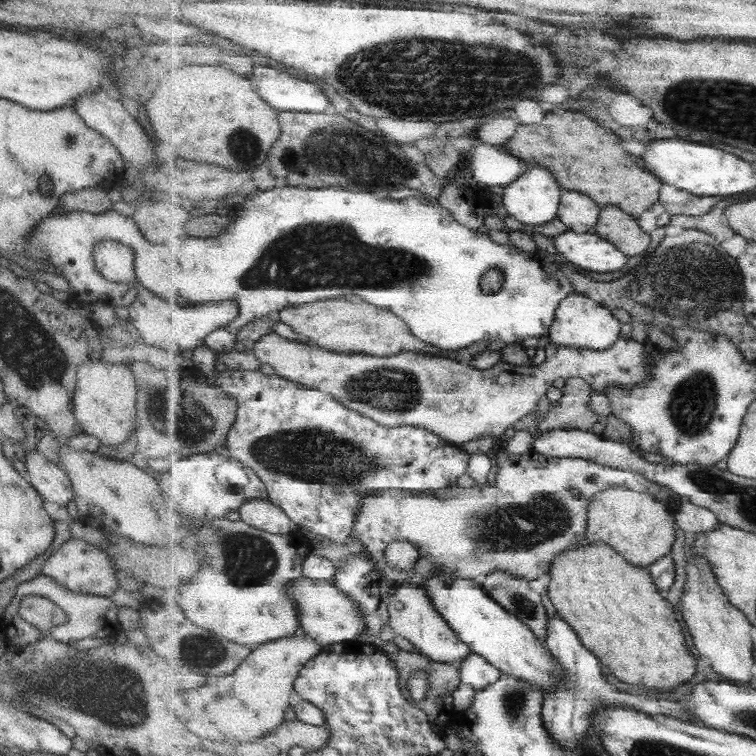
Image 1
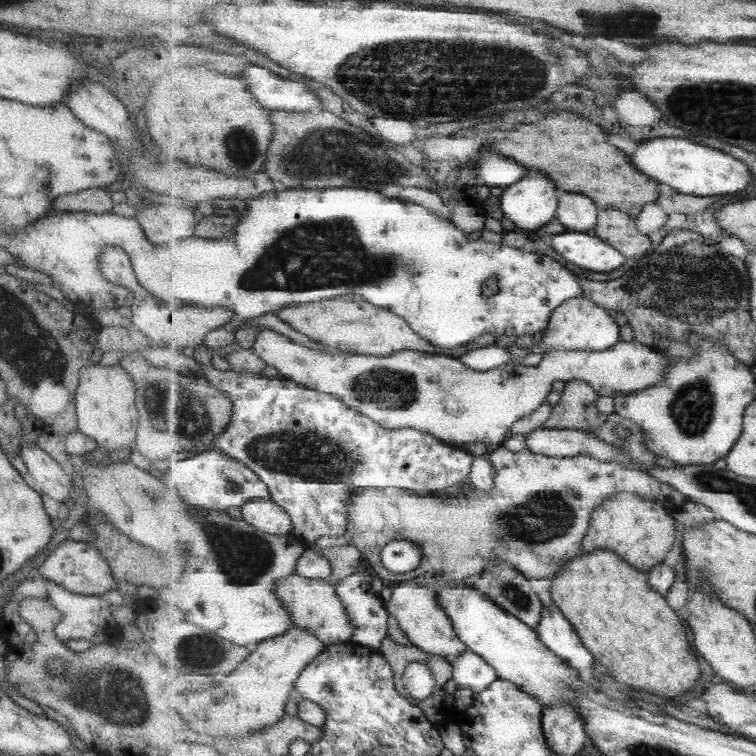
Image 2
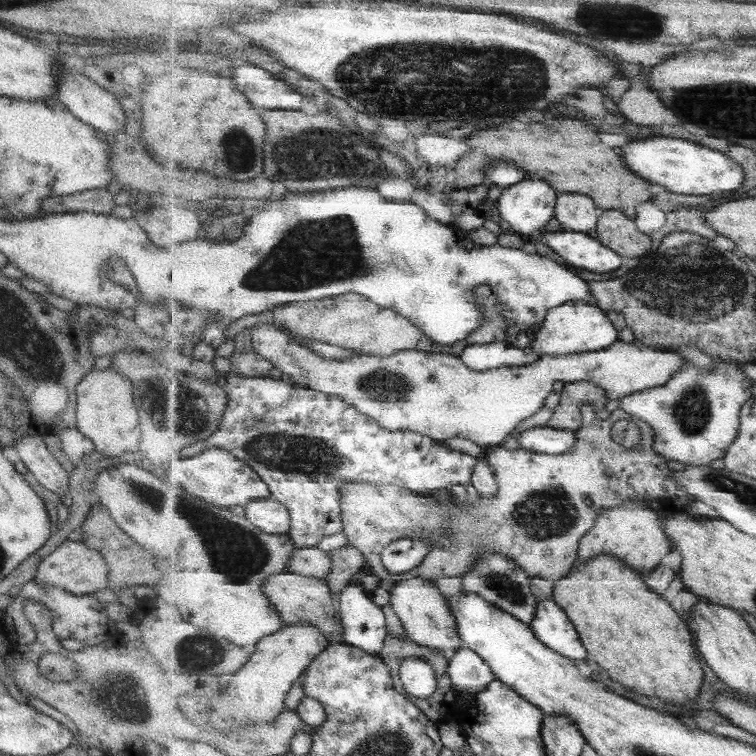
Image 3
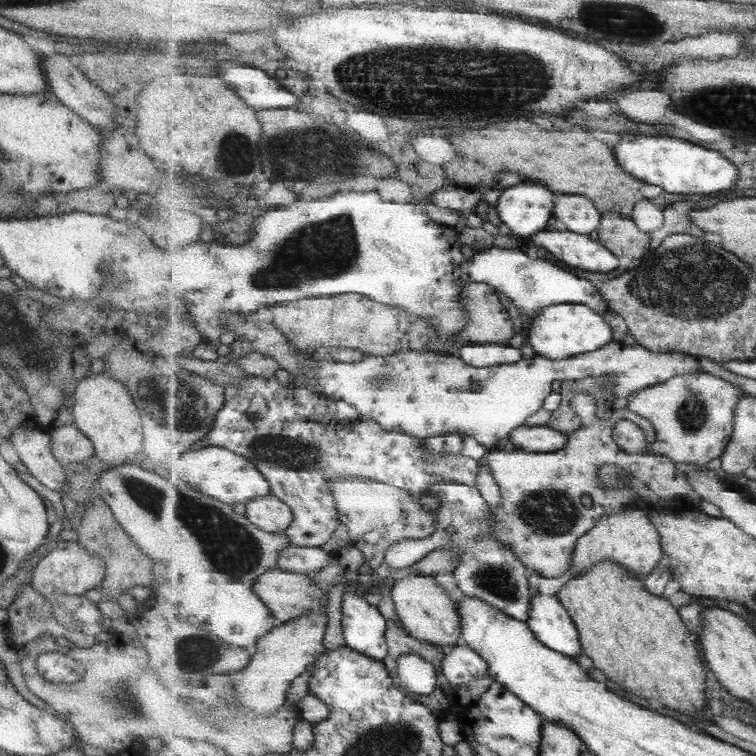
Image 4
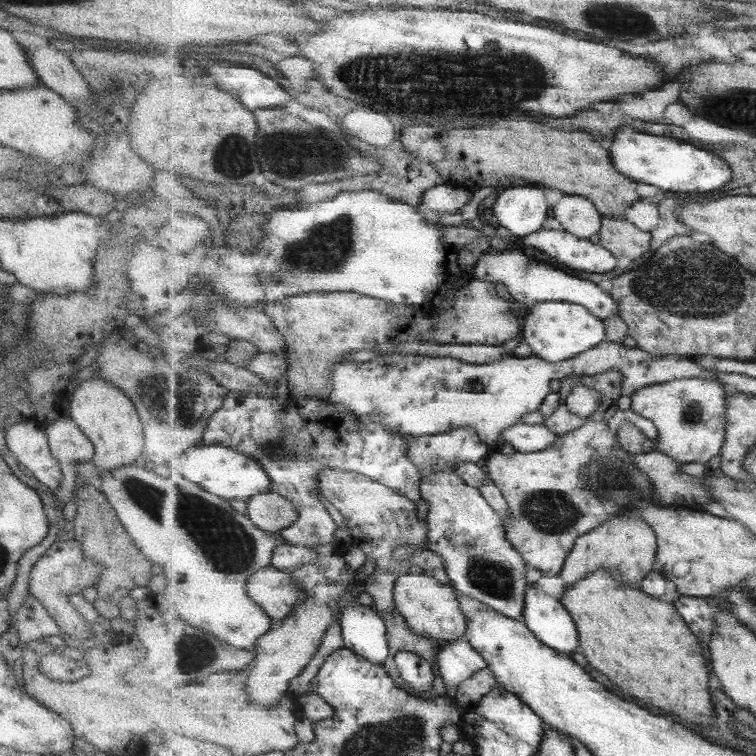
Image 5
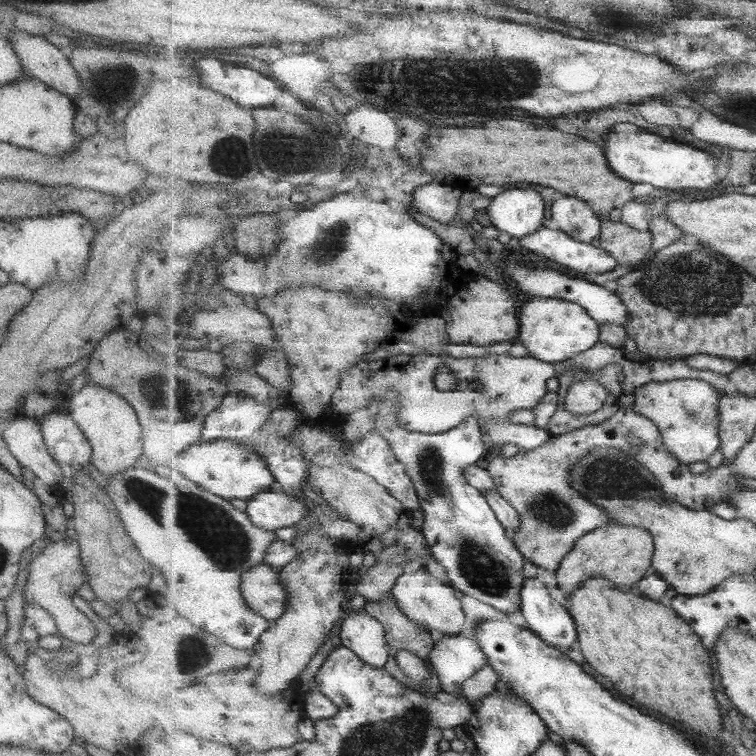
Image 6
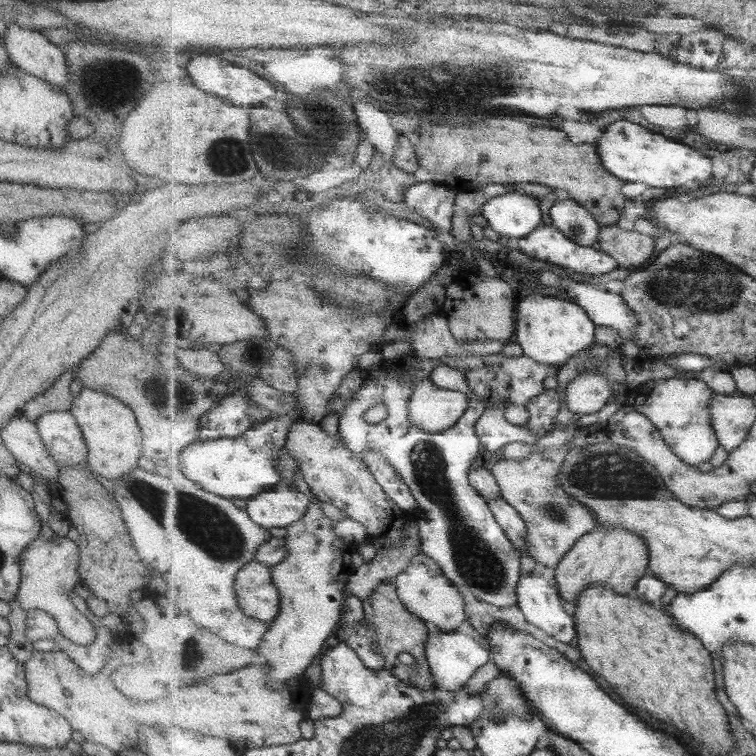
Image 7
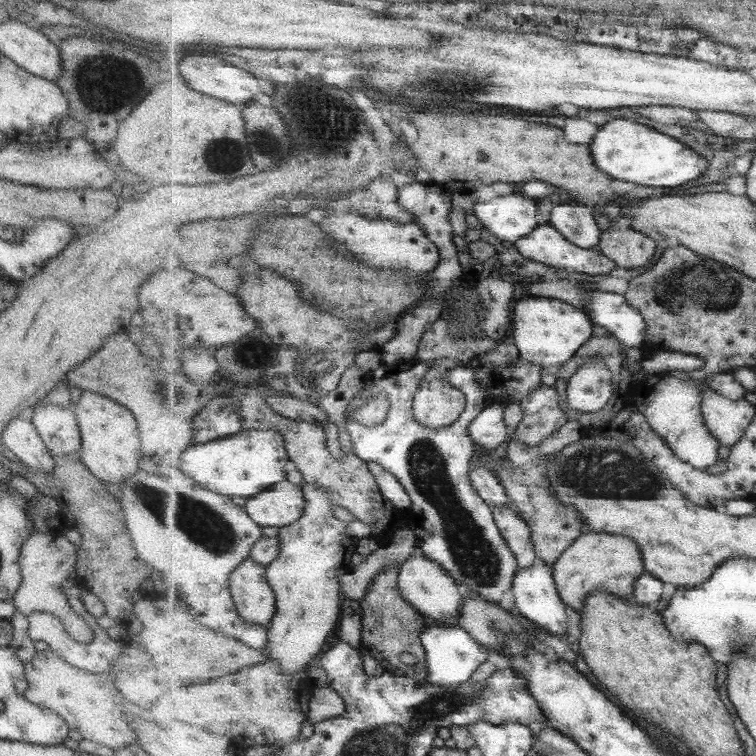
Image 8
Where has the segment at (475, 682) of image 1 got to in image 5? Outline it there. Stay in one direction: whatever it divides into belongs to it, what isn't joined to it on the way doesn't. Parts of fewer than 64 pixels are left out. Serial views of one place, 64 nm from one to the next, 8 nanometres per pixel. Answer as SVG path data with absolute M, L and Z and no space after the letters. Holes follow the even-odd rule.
M466 638L442 643L437 657L437 675L445 681L449 692L458 692L459 685L471 678L479 670L488 667L483 655L475 650L470 640Z

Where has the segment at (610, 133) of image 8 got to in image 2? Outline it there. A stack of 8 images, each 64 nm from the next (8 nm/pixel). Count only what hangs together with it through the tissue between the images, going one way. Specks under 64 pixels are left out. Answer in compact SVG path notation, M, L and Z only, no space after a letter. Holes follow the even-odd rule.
M655 138L641 144L631 156L633 165L643 174L653 177L659 183L666 183L681 194L695 196L717 196L735 194L745 190L753 182L753 173L747 164L715 148L695 144L685 138Z

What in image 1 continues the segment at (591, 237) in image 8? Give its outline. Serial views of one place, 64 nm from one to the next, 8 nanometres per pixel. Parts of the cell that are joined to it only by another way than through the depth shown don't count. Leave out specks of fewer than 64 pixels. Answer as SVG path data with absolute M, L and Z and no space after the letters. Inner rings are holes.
M565 190L560 203L558 218L571 230L575 230L575 228L586 230L598 224L601 206L595 200L591 200L589 196L585 196L581 192Z

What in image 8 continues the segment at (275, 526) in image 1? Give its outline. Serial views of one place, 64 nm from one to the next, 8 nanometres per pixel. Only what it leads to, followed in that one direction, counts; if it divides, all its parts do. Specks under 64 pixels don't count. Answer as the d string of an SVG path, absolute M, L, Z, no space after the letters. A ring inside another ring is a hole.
M284 481L272 490L246 499L245 509L262 527L276 526L280 529L293 524L303 516L306 495L299 486Z

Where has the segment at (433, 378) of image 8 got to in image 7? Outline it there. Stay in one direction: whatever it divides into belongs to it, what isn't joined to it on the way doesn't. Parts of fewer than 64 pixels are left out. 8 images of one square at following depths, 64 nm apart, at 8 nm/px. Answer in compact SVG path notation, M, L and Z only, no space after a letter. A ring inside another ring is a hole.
M414 355L403 357L402 365L409 368L409 378L415 384L415 390L411 401L409 402L409 414L412 425L420 429L441 432L455 426L466 414L469 408L467 394L463 392L438 388L431 381L431 372L441 365L465 370L467 372L467 382L472 391L477 393L483 402L486 410L501 408L505 410L509 406L526 407L531 398L539 396L545 389L543 380L547 377L557 376L562 366L549 367L542 363L535 362L527 356L522 355L519 358L505 358L501 355L489 356L467 356L467 357L443 357L441 359L421 359Z

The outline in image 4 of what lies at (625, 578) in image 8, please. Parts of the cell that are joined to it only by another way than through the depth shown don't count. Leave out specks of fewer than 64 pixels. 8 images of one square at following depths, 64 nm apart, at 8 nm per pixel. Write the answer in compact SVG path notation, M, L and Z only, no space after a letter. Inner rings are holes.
M622 509L615 514L606 514L597 526L578 540L574 560L570 568L571 578L579 578L594 566L611 560L624 566L635 578L643 581L656 569L664 557L662 537L650 515L643 510Z

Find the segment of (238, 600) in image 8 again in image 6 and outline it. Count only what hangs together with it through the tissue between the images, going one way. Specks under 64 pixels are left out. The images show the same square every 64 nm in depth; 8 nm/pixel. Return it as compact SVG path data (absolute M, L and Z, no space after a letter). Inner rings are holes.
M266 562L248 570L242 578L242 595L251 610L258 611L275 627L286 612L288 592L278 569Z

